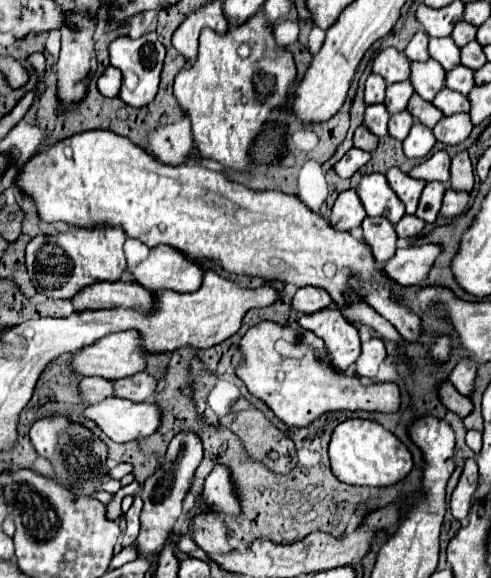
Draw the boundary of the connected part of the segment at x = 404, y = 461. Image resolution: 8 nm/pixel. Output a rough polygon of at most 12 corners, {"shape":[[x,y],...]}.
{"shape":[[369,419],[329,443],[341,483],[389,487],[413,469],[409,449]]}

